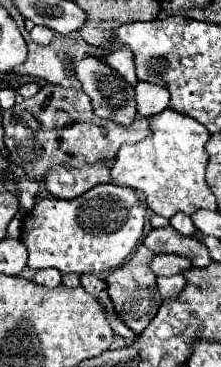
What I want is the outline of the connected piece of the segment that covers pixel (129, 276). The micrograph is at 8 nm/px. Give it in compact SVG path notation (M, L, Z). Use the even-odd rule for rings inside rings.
M141 244L129 262L125 262L121 268L115 268L107 276L107 288L109 288L109 296L113 300L115 312L135 334L141 334L147 328L147 324L155 318L155 314L161 306L161 296L159 296L159 290L155 284L155 274L149 268L153 256L155 254Z

